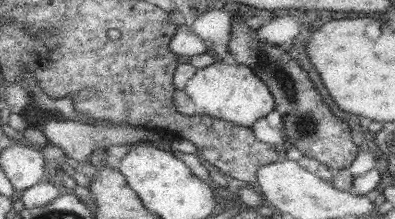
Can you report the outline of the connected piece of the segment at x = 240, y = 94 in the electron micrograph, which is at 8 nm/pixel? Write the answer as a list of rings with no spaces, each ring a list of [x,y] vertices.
[[[218,62],[198,69],[186,83],[186,93],[200,109],[203,118],[213,117],[237,126],[252,127],[257,121],[276,110],[272,90],[256,75],[250,66],[236,62]]]

